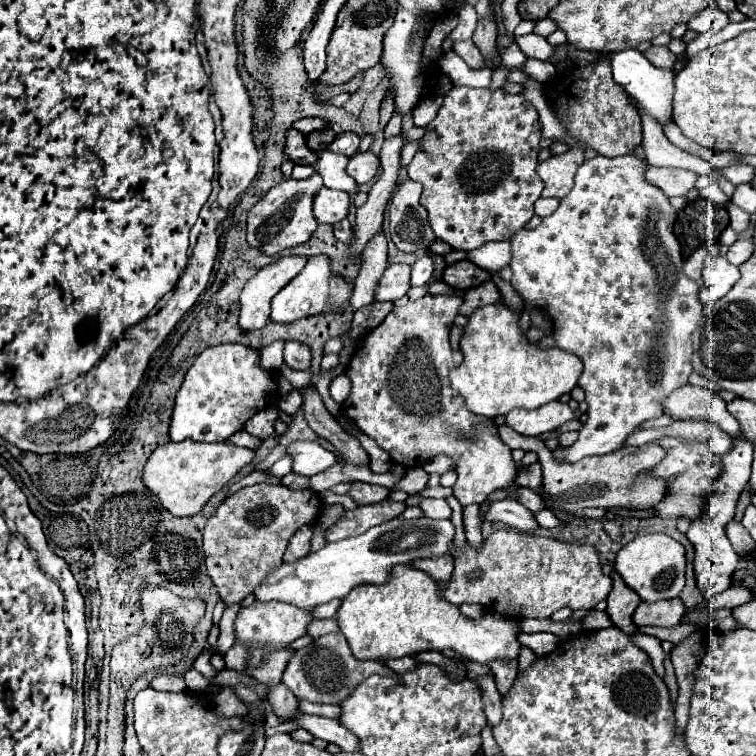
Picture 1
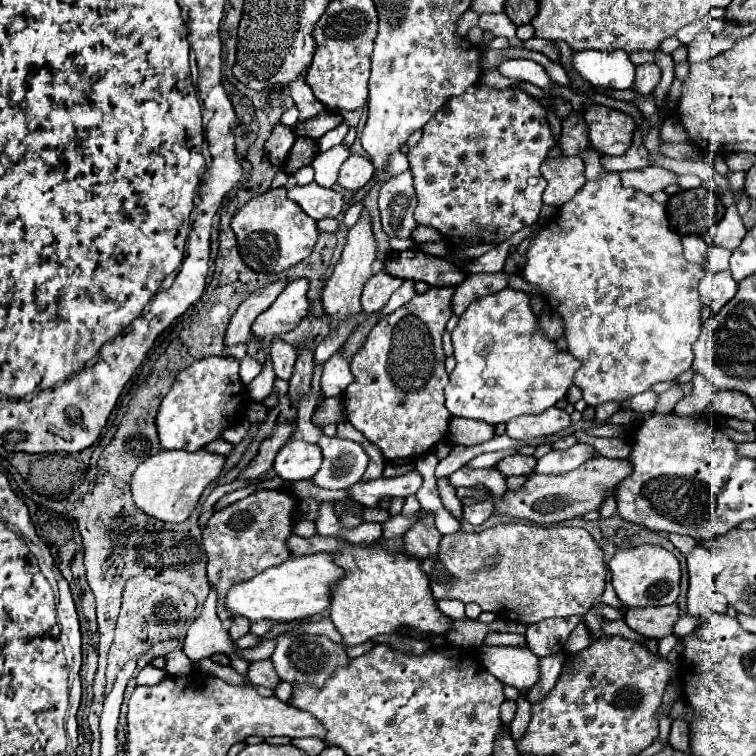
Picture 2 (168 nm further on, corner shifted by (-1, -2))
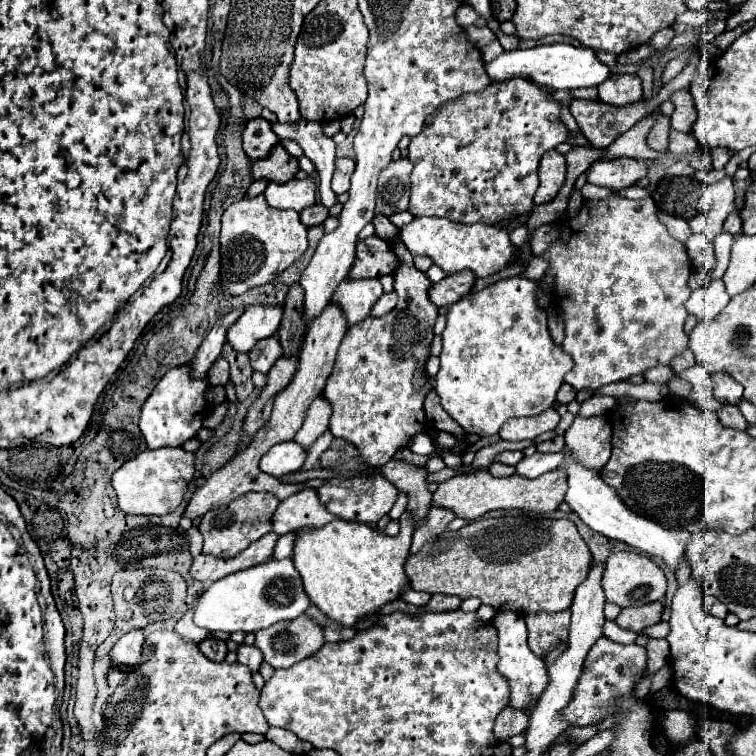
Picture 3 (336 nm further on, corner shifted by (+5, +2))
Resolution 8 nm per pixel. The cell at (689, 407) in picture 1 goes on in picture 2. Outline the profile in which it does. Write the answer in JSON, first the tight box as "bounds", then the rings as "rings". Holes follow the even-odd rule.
{"bounds":[622,391,658,413],"rings":[[[646,391],[646,393],[636,395],[634,399],[630,399],[630,403],[622,403],[622,407],[638,411],[638,413],[648,413],[648,411],[656,409],[656,403],[658,403],[658,393]]]}

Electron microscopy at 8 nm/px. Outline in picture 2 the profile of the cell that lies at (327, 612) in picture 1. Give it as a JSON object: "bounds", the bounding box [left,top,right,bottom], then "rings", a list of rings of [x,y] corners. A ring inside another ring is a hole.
{"bounds":[250,621,300,637],"rings":[[[256,621],[256,623],[252,623],[250,631],[256,633],[256,635],[260,635],[260,637],[264,637],[276,625],[296,625],[297,623],[300,623],[300,621]]]}

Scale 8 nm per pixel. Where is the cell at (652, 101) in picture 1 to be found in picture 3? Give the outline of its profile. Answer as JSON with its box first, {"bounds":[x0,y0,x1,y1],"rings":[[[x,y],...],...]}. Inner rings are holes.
{"bounds":[484,43,610,91],"rings":[[[552,43],[552,45],[538,45],[532,49],[516,49],[516,51],[498,55],[484,67],[486,67],[486,75],[490,77],[490,81],[508,81],[512,77],[528,77],[536,85],[544,85],[554,91],[598,87],[602,81],[608,79],[608,73],[610,73],[610,69],[596,59],[592,49],[574,47],[570,43]]]}

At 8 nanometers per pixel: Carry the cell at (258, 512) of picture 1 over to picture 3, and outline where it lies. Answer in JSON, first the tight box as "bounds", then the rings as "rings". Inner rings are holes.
{"bounds":[198,493,278,559],"rings":[[[248,493],[248,495],[236,497],[226,507],[218,507],[218,509],[208,511],[202,517],[202,523],[198,525],[198,529],[200,529],[202,537],[204,537],[202,553],[214,555],[214,557],[222,557],[222,559],[228,559],[230,555],[238,555],[250,543],[258,541],[262,535],[272,531],[270,517],[272,517],[272,511],[276,511],[276,507],[278,507],[278,499],[274,495],[268,495],[268,493]]]}

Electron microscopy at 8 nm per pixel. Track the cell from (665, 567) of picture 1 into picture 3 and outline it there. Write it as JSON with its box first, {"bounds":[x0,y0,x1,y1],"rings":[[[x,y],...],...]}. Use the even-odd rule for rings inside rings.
{"bounds":[602,551,666,607],"rings":[[[620,551],[620,553],[612,553],[606,559],[602,589],[604,589],[606,599],[610,603],[620,605],[620,607],[646,605],[646,603],[652,603],[652,601],[660,601],[664,597],[666,577],[664,577],[662,569],[650,557],[644,557],[644,555],[632,553],[632,551]]]}

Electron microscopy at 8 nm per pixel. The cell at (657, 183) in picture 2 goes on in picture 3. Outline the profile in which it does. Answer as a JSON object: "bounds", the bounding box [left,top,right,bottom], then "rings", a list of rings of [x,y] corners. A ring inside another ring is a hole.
{"bounds":[586,157,648,191],"rings":[[[618,157],[618,159],[606,159],[606,161],[592,163],[586,173],[586,181],[592,185],[618,191],[618,189],[634,185],[638,179],[646,177],[646,173],[648,173],[646,161]]]}

